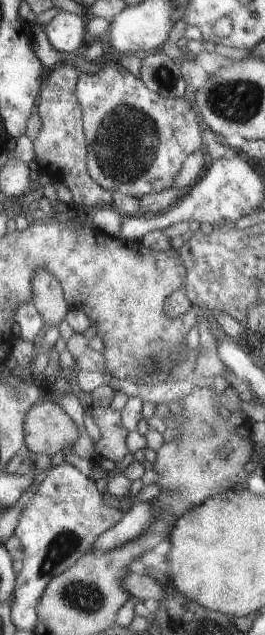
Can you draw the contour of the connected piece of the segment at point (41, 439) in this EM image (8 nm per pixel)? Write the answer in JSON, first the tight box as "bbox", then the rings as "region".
{"bbox":[23,400,78,457],"region":[[[40,400],[24,415],[23,435],[28,451],[50,457],[70,449],[78,426],[54,402]]]}

